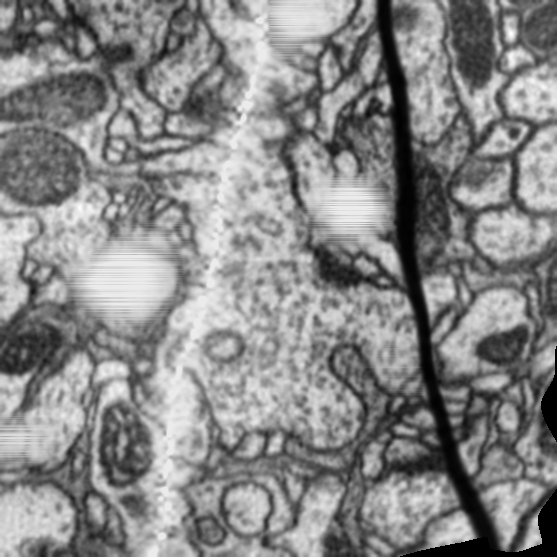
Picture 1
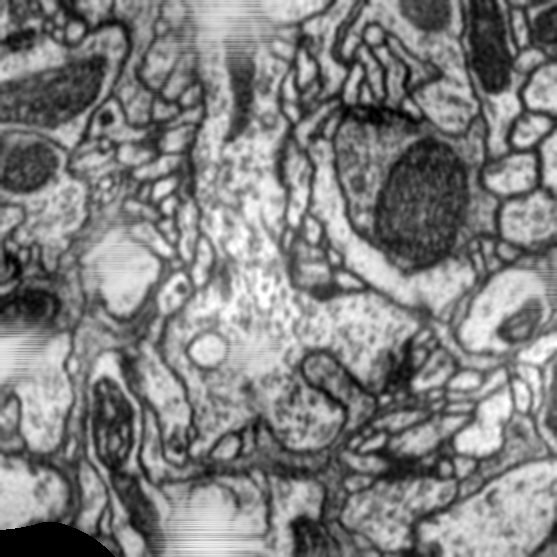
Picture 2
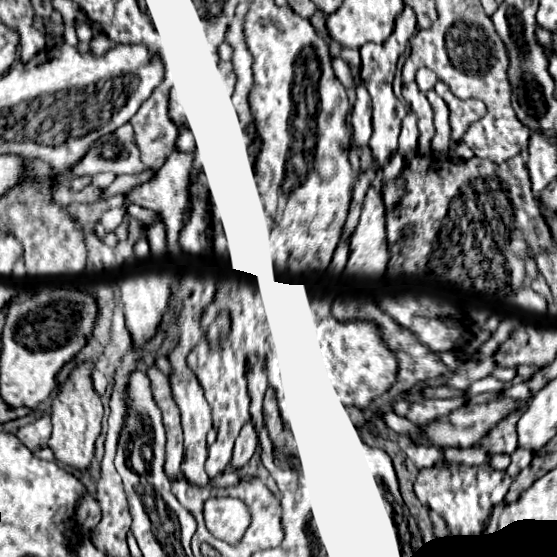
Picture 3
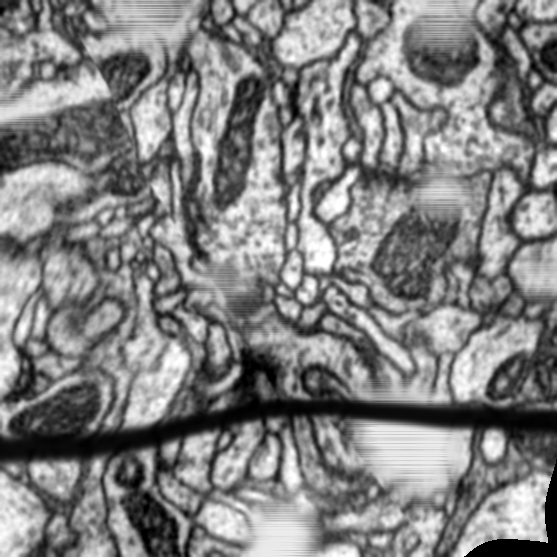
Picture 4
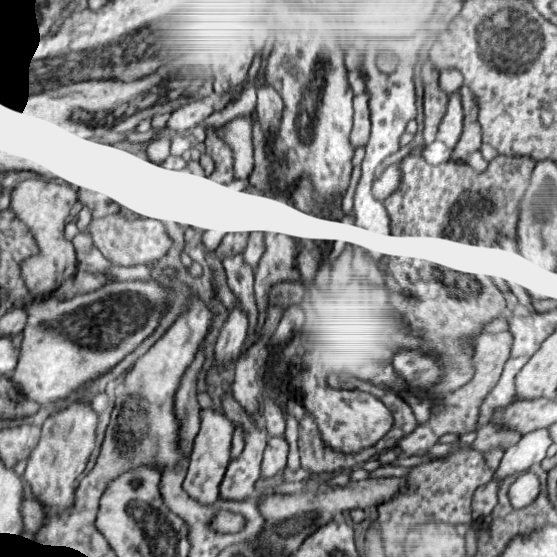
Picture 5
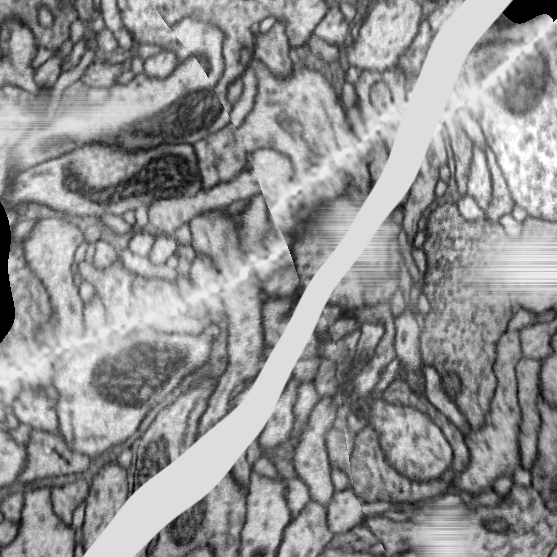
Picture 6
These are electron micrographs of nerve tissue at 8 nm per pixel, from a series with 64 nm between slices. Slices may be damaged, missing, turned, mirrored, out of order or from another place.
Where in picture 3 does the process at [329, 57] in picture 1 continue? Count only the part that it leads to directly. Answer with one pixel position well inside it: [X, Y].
[362, 117]

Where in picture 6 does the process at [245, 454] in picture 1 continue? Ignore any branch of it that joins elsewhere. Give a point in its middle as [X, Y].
[347, 508]

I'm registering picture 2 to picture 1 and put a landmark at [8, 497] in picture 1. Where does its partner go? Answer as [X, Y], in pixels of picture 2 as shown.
[12, 473]

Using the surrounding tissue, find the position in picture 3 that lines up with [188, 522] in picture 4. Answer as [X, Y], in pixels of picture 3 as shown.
[190, 518]

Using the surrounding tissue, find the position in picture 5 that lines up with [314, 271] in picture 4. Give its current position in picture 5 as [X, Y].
[361, 266]

